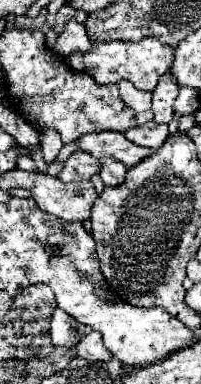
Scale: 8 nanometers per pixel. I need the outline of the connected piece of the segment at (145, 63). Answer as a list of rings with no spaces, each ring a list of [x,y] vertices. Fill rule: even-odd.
[[[141,38],[141,42],[93,42],[93,48],[83,54],[83,60],[85,72],[89,72],[97,84],[115,84],[119,78],[127,78],[137,86],[137,90],[155,90],[157,80],[173,64],[173,48],[155,38]]]

